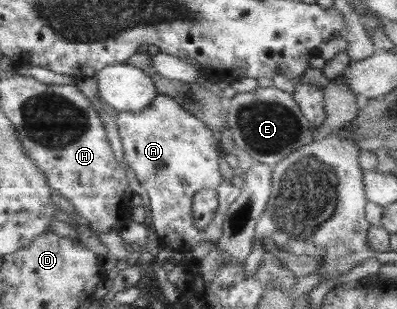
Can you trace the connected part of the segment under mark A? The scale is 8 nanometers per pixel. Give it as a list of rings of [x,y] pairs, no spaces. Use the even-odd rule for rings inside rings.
[[[162,93],[140,113],[118,110],[115,122],[123,141],[125,161],[150,199],[152,222],[161,247],[183,254],[206,241],[216,245],[224,235],[224,219],[230,207],[241,197],[243,188],[224,185],[228,181],[220,173],[220,142],[214,137],[214,130],[182,107],[178,100]],[[206,188],[218,192],[220,208],[212,223],[202,231],[194,220],[193,200],[200,190]]]

